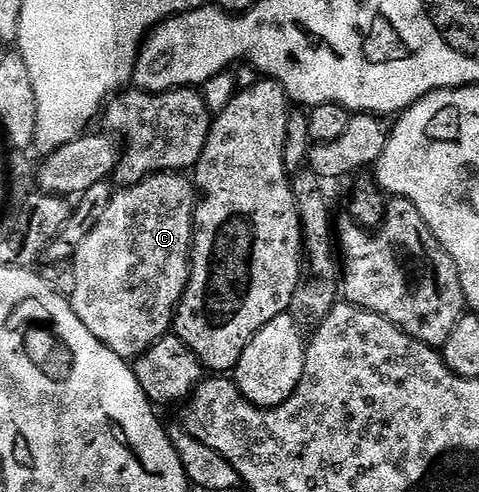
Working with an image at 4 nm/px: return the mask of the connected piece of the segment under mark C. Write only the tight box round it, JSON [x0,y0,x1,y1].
[69,170,197,357]

